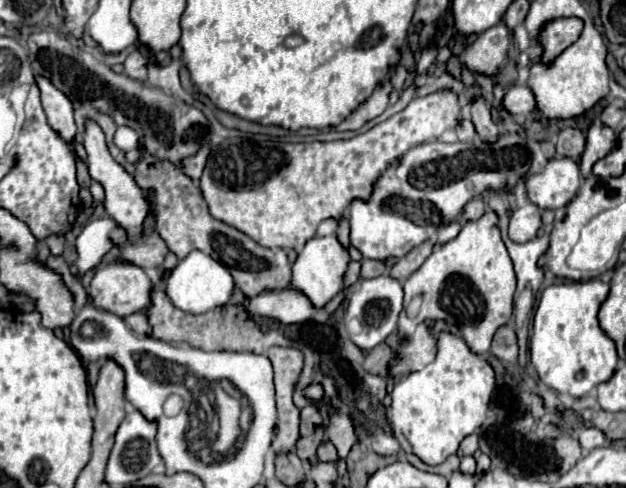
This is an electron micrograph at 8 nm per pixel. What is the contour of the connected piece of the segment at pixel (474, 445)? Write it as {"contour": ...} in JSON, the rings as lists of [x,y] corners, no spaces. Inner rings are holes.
{"contour":[[[470,434],[462,444],[460,444],[460,450],[458,450],[458,458],[464,458],[464,456],[472,456],[474,452],[478,450],[478,434]]]}

